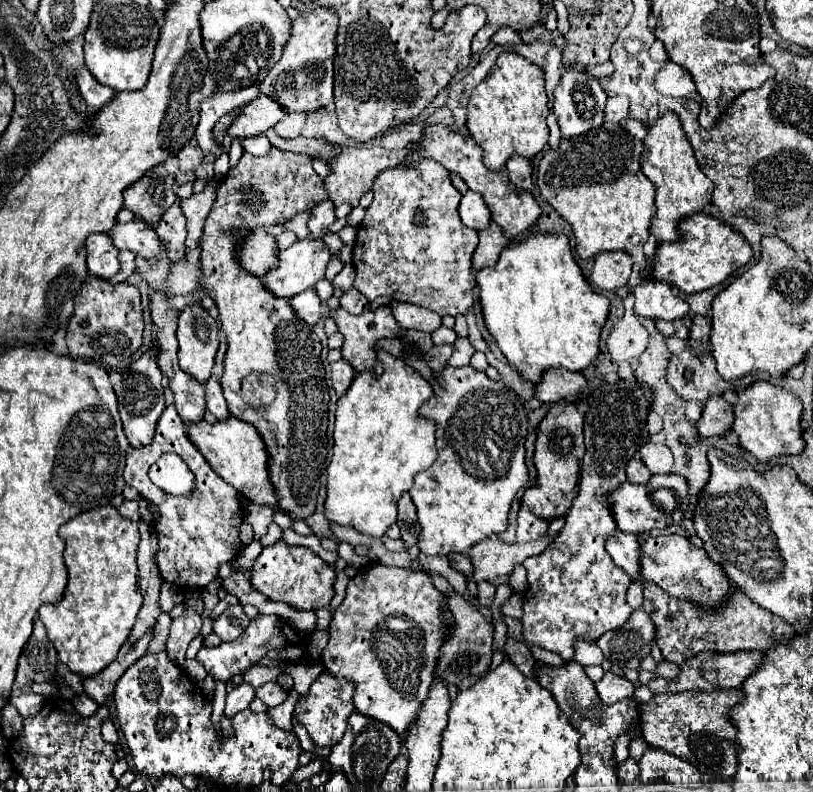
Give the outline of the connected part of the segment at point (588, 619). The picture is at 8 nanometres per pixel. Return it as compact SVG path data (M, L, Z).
M622 379L604 381L600 387L590 389L588 411L584 415L584 435L586 435L586 455L582 459L580 471L580 489L578 495L566 513L566 523L552 543L534 557L528 557L522 565L528 571L528 591L524 593L524 615L522 615L522 637L528 647L542 647L552 653L558 653L564 661L572 661L576 639L598 641L600 635L612 631L628 621L632 607L626 603L626 591L632 579L618 567L604 547L608 535L616 535L616 519L612 515L608 493L620 487L626 481L626 463L638 451L640 445L648 441L646 429L646 411L650 409L650 389L642 385L628 385Z

